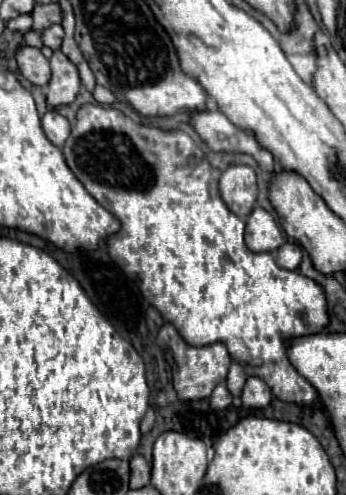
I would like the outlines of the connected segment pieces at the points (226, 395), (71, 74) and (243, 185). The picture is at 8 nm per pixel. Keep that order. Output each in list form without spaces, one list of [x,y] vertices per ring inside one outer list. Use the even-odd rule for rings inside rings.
[[[220,384],[220,386],[214,388],[214,392],[212,392],[212,396],[208,398],[208,402],[210,402],[210,406],[212,406],[214,410],[224,410],[224,408],[228,408],[228,406],[232,404],[232,394],[226,390],[224,384]]]
[[[56,52],[50,58],[50,64],[52,64],[52,78],[46,86],[46,100],[52,104],[52,108],[74,102],[82,86],[78,68],[60,52]]]
[[[228,166],[220,176],[220,196],[224,204],[242,220],[246,220],[256,204],[258,184],[250,166]]]

